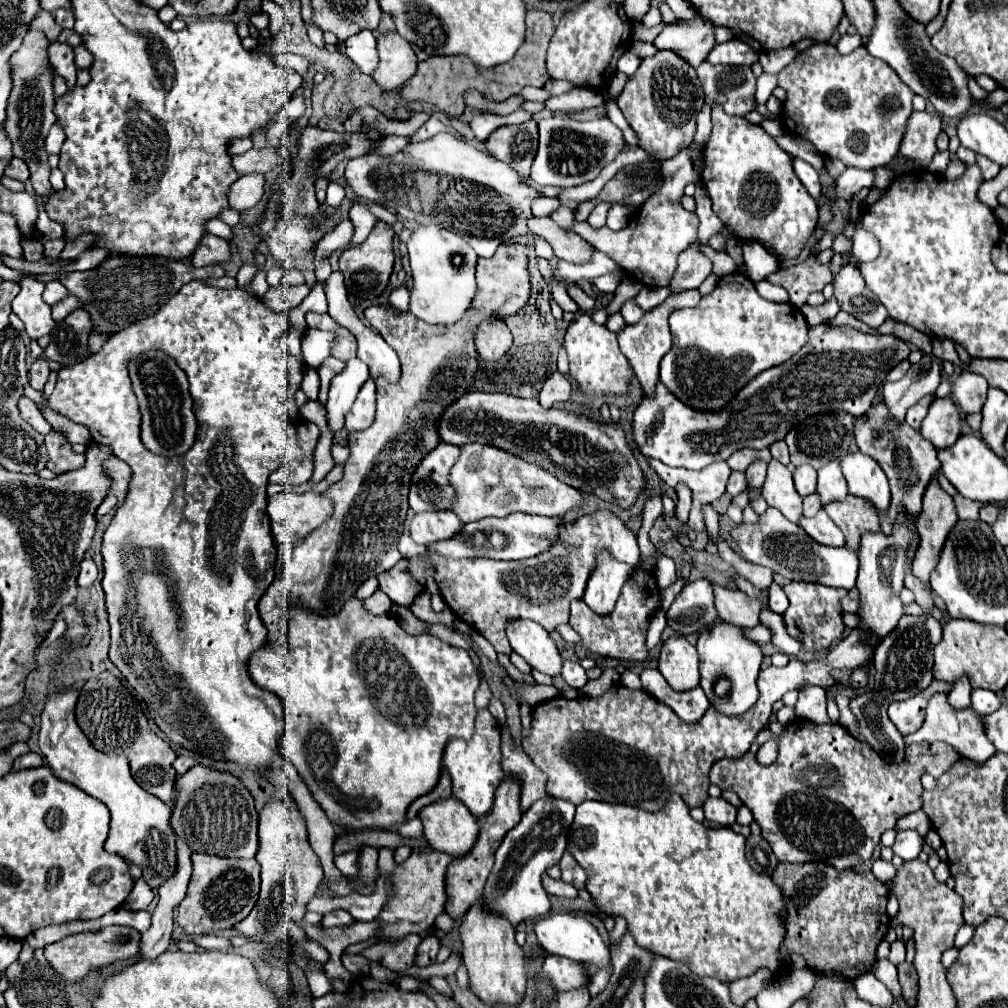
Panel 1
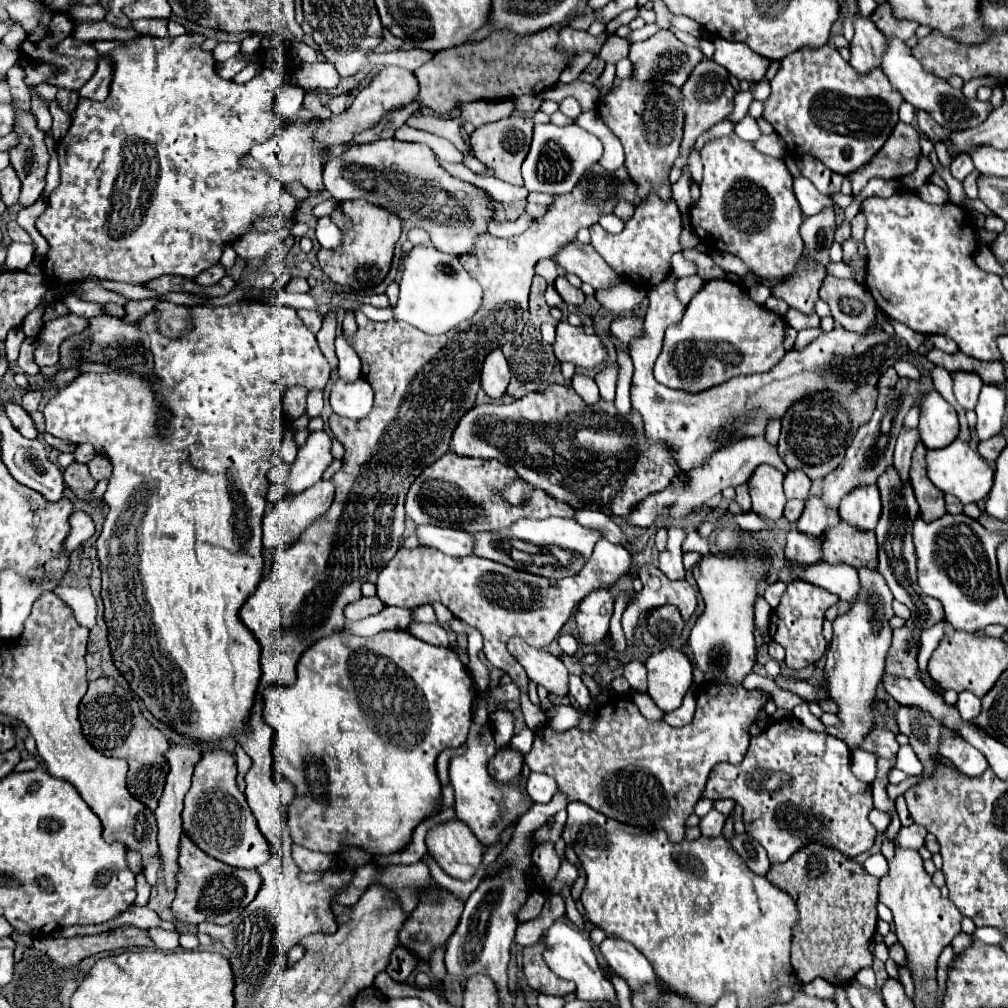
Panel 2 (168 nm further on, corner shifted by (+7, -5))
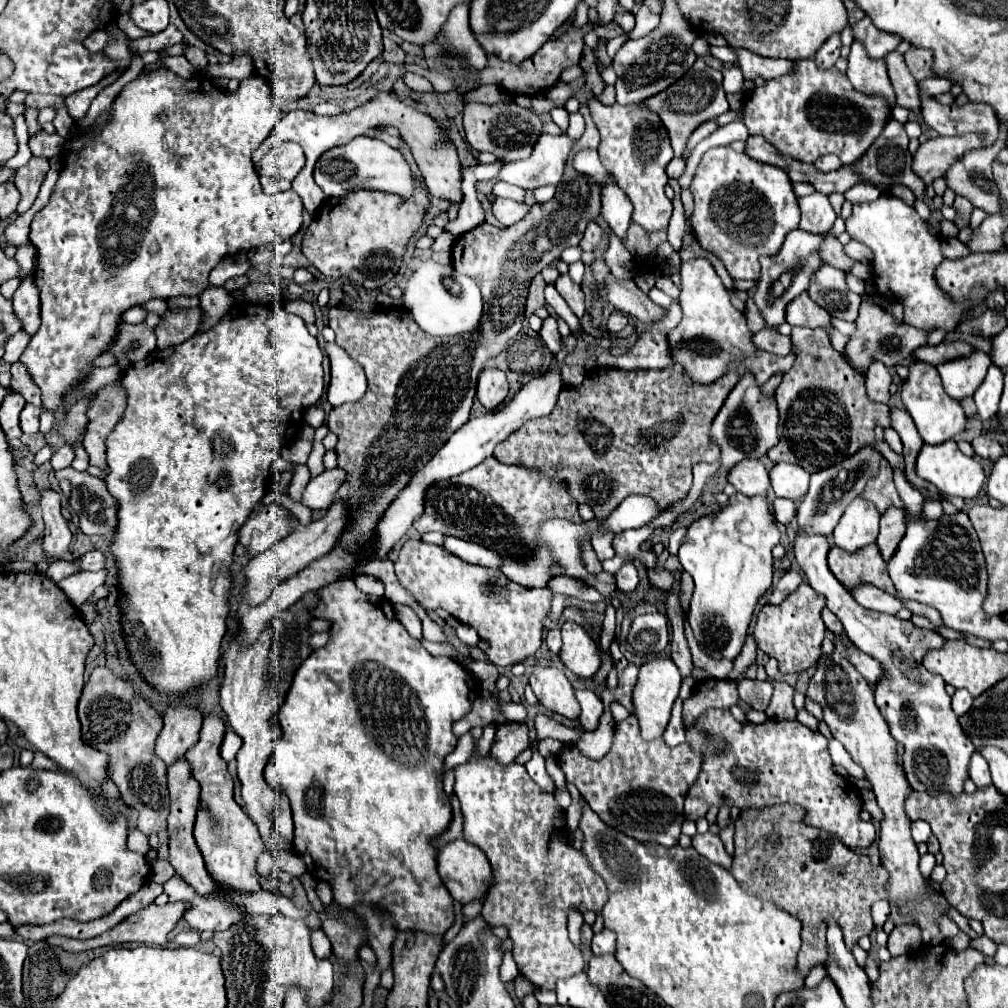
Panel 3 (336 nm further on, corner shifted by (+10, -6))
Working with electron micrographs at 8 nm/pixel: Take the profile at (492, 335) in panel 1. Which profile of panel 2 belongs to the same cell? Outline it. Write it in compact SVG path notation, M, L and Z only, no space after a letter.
M493 349L485 363L483 363L483 371L481 371L481 387L485 389L485 393L497 401L505 395L505 389L509 385L509 365L507 359L503 355L501 349Z

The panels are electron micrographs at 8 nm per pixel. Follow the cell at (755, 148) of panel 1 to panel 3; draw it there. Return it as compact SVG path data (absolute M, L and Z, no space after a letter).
M730 146L710 148L690 184L694 196L692 226L698 244L712 252L738 280L760 278L760 256L774 256L786 234L798 228L800 210L792 184L780 168L752 160Z

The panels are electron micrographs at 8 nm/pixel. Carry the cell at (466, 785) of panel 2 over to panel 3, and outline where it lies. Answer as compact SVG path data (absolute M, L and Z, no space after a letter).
M474 756L456 766L456 784L454 784L454 794L458 796L460 800L460 806L462 806L462 814L464 814L464 840L468 840L470 844L478 846L490 860L492 864L492 870L494 870L494 886L490 888L486 900L484 900L484 908L482 908L482 916L486 916L486 920L490 920L490 926L504 926L508 930L508 938L514 942L512 946L512 954L514 954L514 962L518 964L518 970L524 978L528 978L532 984L536 984L538 988L546 988L546 990L554 990L556 986L556 980L560 978L566 978L566 976L574 976L578 972L584 970L584 960L582 960L582 952L570 942L568 938L568 930L566 930L566 924L568 924L568 912L570 910L578 910L580 914L592 910L592 912L598 912L604 908L606 900L608 900L608 890L606 890L606 884L604 880L590 868L590 862L586 858L586 854L582 850L576 850L572 848L572 844L566 840L564 836L564 822L562 822L562 808L558 808L558 802L554 800L554 794L550 792L544 792L526 772L526 768L522 764L496 764L498 760L494 758L480 758L480 760L474 760Z

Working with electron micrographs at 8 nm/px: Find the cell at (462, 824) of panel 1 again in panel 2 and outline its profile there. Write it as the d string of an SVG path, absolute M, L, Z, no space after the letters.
M459 819L437 823L427 831L427 851L439 867L461 881L467 881L481 863L483 845Z

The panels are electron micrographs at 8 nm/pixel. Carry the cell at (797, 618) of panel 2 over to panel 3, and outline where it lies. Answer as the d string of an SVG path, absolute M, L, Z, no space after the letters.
M802 582L800 588L796 592L792 592L782 604L776 604L776 606L766 604L760 610L758 620L756 620L756 628L754 628L754 640L766 656L776 658L782 674L808 670L822 656L820 644L824 640L826 626L820 618L820 610L824 606L826 606L826 598L820 596L818 592L814 592L810 588L810 584Z

